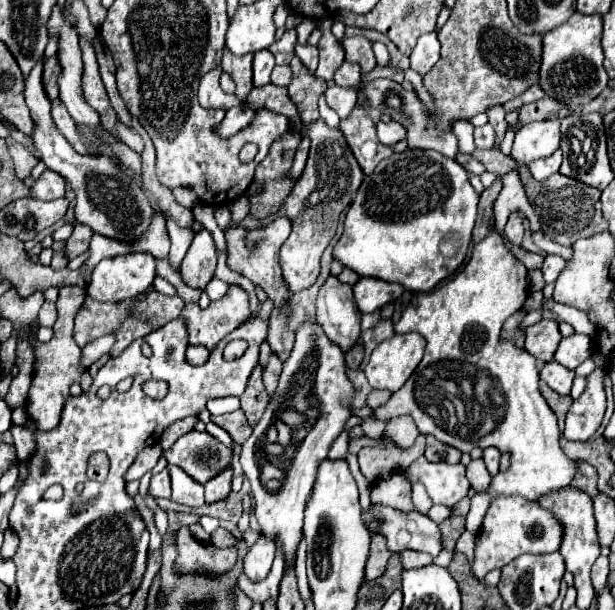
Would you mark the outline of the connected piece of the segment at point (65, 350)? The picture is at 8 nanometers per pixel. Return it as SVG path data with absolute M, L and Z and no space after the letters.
M79 286L59 288L59 298L57 298L59 318L55 322L55 336L47 344L37 342L37 346L33 346L35 356L37 356L37 366L35 366L35 374L33 374L33 382L29 388L25 410L27 410L29 418L33 418L37 422L37 428L41 432L49 432L59 424L63 406L65 406L67 398L71 396L69 388L73 382L79 382L81 374L85 372L85 366L81 364L81 348L73 340L73 320L75 320L77 310L81 308L83 300L85 300L85 288L79 288Z

